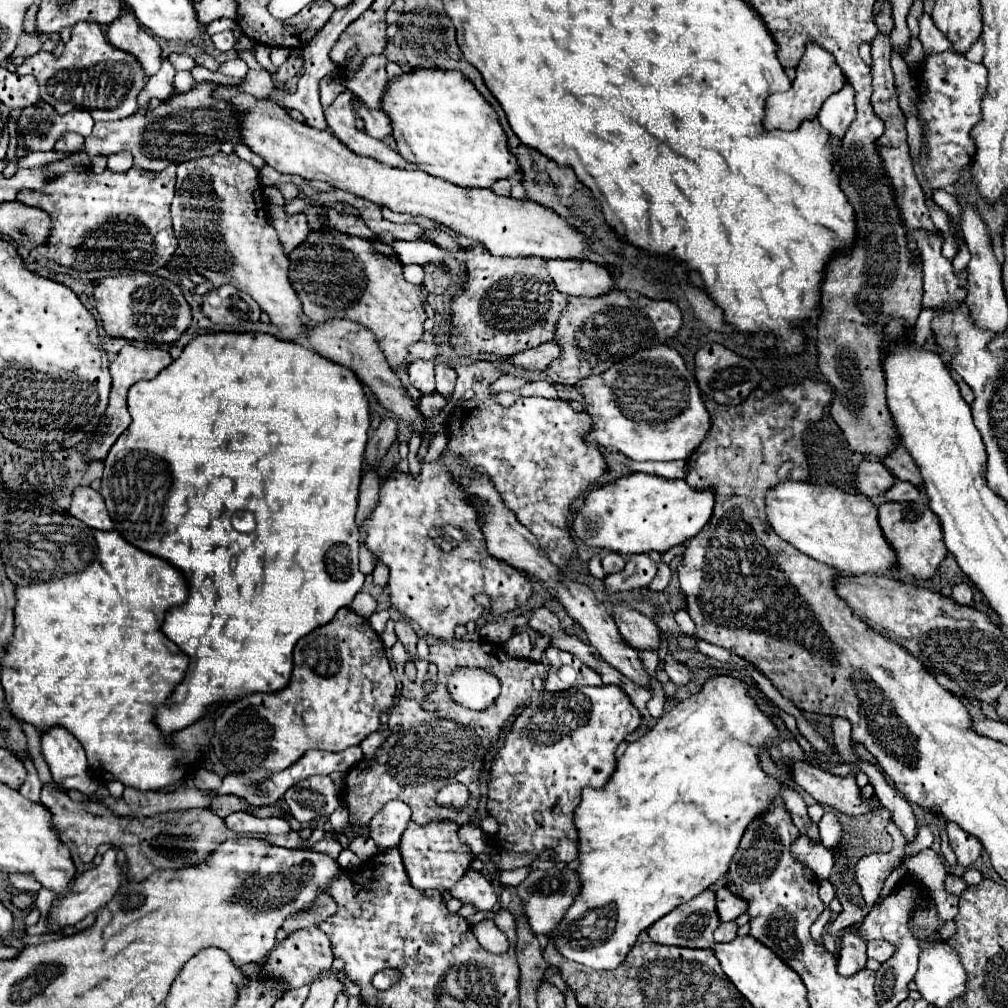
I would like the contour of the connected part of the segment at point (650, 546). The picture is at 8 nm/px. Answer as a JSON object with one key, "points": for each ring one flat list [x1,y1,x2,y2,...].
{"points":[[630,472,612,484,594,488,584,506,572,518,572,530,578,538,602,550,616,554,666,552,698,534,710,520,714,508,712,490,692,490,684,480,666,480,662,476]]}

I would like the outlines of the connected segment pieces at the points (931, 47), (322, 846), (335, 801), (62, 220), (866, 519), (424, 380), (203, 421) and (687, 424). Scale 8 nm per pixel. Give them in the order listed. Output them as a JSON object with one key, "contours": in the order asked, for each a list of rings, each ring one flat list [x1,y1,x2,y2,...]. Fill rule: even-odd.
{"contours":[[[922,14,920,20,918,20,918,26,920,26,920,32,918,32,918,38,924,46,924,52,926,54,934,54,934,52,944,52,948,48,952,48,950,40,934,26,930,14]],[[326,832,326,836,320,842,316,842,314,846,310,846,308,850,318,850,320,854,330,854,336,860,338,854,340,854,340,850,342,850,342,846,338,844,338,840,334,840,332,832]],[[314,776,314,778,306,778,302,782,298,782,296,786,292,786,286,796,284,796,286,804,288,804,288,812,302,824,318,818,318,816,330,816,338,806,340,806,340,792,334,784,334,780,330,776]],[[132,166,128,172,114,174,104,170,102,174,86,172,66,172,58,178,54,176,46,186,38,190,26,190,18,194,18,202,26,206,36,206,50,214,52,230,46,240,48,258,60,266,90,272,90,270,138,270,156,272,170,262,176,252,176,238,172,232,170,206,176,193,176,166,160,172,142,170]],[[782,482,766,492,766,516,778,536,796,550,846,574,890,574,894,550,878,526,878,510,870,498,848,494,830,484]],[[418,360,418,362,410,364,408,378,410,378,410,386,414,386,420,392,420,396,428,396,428,394,436,392,432,360]],[[214,332,196,336,182,352,178,360,174,360,168,368,164,368,154,380,140,380,128,392,128,410,132,416,132,424,122,436,116,440,108,458,104,460,104,476,100,494,106,500,106,508,114,522,114,528,120,536,132,546,158,556,178,568,188,582,188,598,180,606,172,606,166,612,166,618,160,630,176,642,178,648,190,658,190,666,184,674,184,680,174,688,170,702,174,706,162,706,154,716,154,722,162,726,162,736,168,740,174,732,184,730,186,726,204,718,210,706,230,704,240,696,254,692,280,692,290,682,292,674,292,650,296,642,312,632,314,628,330,622,340,608,348,608,362,590,364,574,358,570,358,528,354,522,356,506,358,506,358,486,362,480,362,460,364,448,368,440,370,428,370,412,368,398,364,394,362,384,340,364,334,364,326,358,314,358,314,352,296,344,282,342,270,334,236,334,236,332],[270,394,294,394,286,396,282,402,280,416,282,424,292,424,296,432,304,436,304,442,270,442],[238,510,250,510,256,518,256,530,250,534,242,534,232,528,230,518]],[[666,344,618,360,604,374,588,376,582,382,578,382,576,390,582,394,586,402,586,412,592,416,592,430,584,434,584,440,588,444,614,448,636,462,666,462,688,458,700,446,700,442,710,430,710,414,704,408,694,374,684,366,680,354]]]}

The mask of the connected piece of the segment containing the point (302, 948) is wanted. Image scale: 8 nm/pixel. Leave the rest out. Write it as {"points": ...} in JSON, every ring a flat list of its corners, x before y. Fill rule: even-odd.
{"points":[[304,928,298,930,294,934,290,934,284,942,280,942,268,956,268,962,262,966,262,972,268,978,280,980,290,988,298,988,304,984,310,984,312,978,324,970,328,970,332,966,334,954,332,954,332,946,330,940,326,938,326,934,322,934,320,928]]}

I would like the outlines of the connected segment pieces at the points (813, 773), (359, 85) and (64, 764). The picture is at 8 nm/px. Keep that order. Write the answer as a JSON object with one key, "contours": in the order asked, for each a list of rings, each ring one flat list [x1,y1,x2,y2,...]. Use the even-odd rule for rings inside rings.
{"contours":[[[804,760,788,762,794,784,798,784,804,792,808,792,816,802,830,806,848,816,860,816,876,810,879,801,875,797,870,800,860,798,860,788,852,774,846,778,828,774]],[[382,54,368,56,362,60,360,70,348,78,348,90,362,98,370,108,380,108,380,100,388,84,384,66,386,58]],[[56,726,44,732,42,754,54,782,64,790,80,790,86,796,92,796,98,790,100,784,86,762,82,744,68,730]]]}

